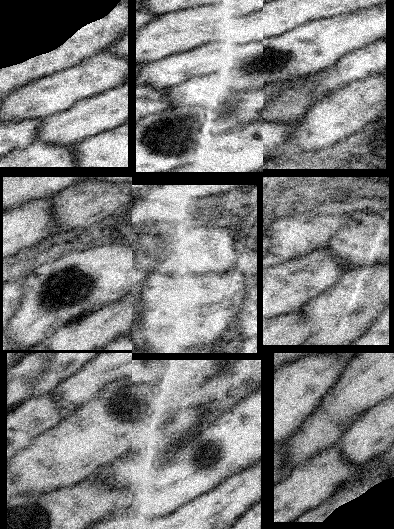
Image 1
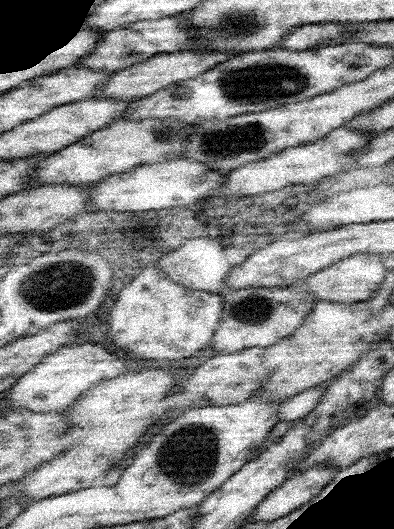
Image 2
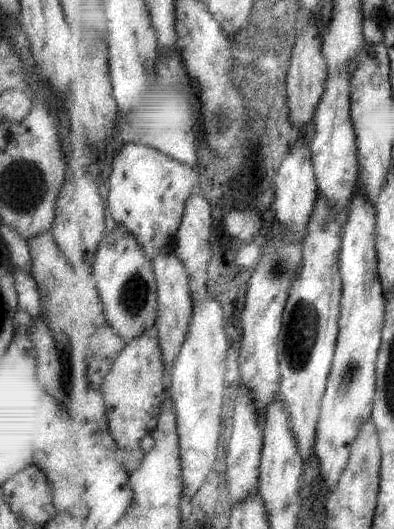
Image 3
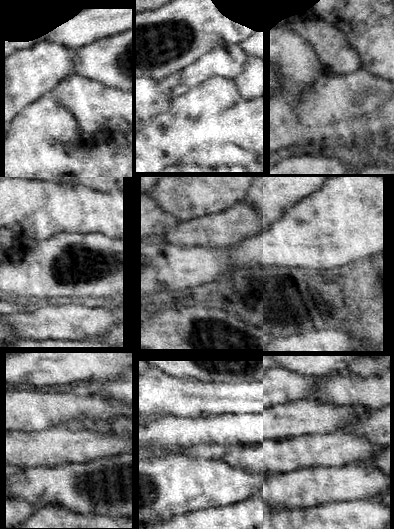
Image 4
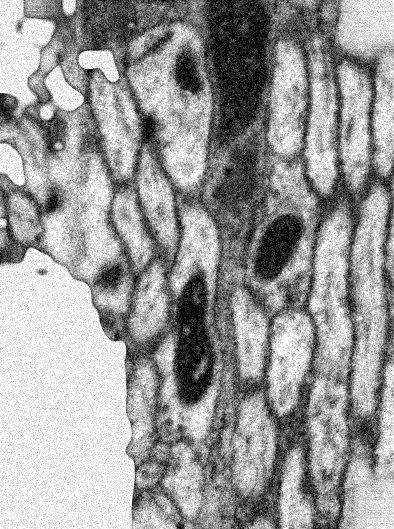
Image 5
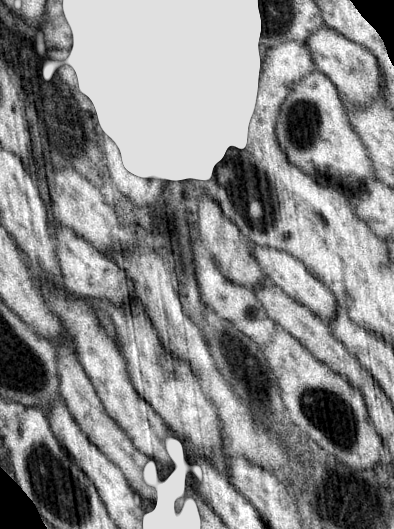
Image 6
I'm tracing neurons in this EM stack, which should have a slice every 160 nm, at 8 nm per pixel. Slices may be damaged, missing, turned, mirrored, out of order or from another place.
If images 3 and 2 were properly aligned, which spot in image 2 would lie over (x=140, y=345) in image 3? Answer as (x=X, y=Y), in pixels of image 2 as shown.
(x=292, y=290)

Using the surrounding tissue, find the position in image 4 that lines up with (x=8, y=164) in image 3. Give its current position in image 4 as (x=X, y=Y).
(x=286, y=64)

